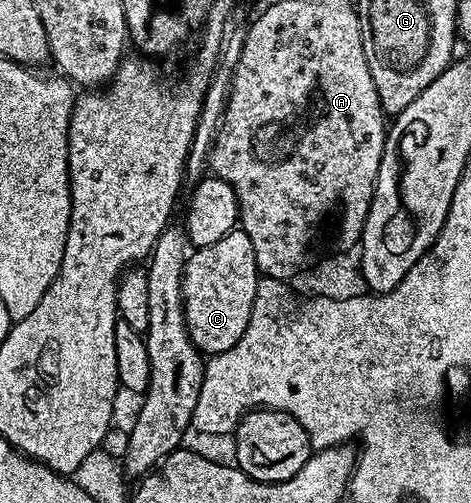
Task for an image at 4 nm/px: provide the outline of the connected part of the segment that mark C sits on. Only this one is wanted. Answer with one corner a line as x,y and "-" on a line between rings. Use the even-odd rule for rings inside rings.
240,230
228,232
211,246
196,249
186,259
181,297
185,303
185,327
198,352
226,352
243,338
243,330
247,330
251,318
258,279
251,238

